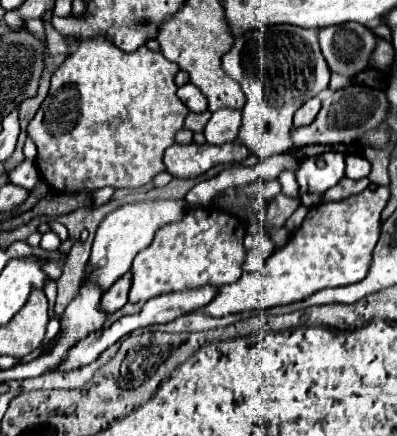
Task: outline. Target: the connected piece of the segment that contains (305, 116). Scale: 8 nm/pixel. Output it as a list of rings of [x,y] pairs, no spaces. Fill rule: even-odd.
[[[313,98],[313,100],[305,102],[305,104],[303,104],[303,106],[301,106],[301,108],[295,112],[295,118],[293,118],[295,128],[311,124],[311,122],[315,120],[315,116],[317,116],[319,108],[321,108],[321,100],[319,100],[319,98]]]

